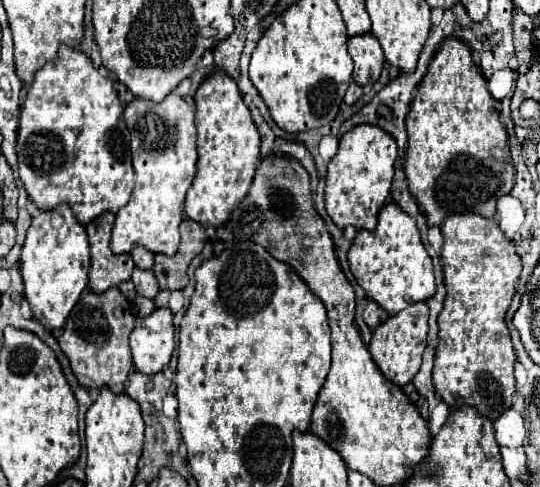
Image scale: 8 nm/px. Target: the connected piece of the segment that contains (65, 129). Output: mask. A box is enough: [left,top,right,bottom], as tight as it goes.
[16,44,134,224]

